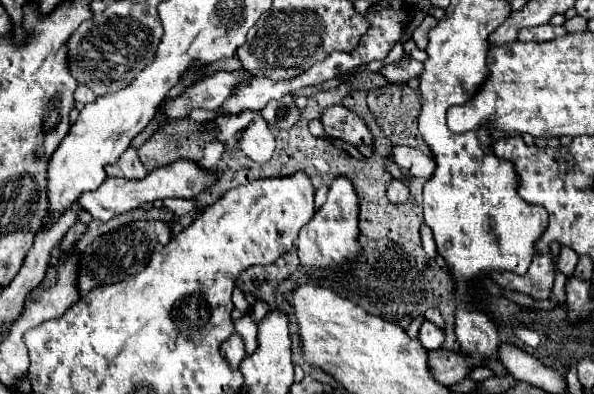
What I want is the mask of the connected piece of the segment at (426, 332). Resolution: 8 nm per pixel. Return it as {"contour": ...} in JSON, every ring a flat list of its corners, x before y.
{"contour":[[424,319,422,327,420,327,420,331,418,331,418,339,420,339,420,343,422,343,428,351,440,349,442,343,444,343,444,331,442,331,436,323]]}

